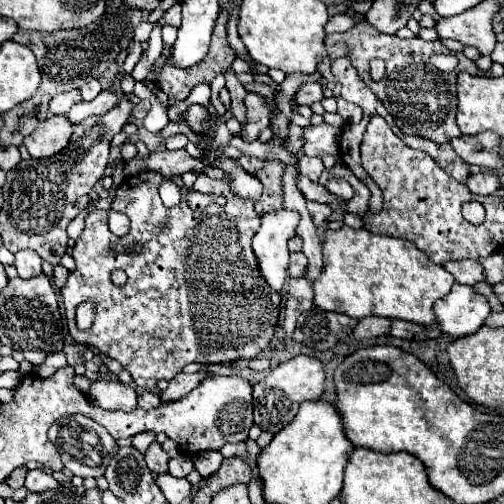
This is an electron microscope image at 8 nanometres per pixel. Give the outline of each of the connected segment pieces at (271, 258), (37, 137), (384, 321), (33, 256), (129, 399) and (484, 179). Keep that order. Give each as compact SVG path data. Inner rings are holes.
M286 208L278 210L274 214L266 214L262 218L260 230L252 238L252 250L256 254L256 262L258 262L260 274L264 276L264 280L268 282L268 286L272 290L276 290L276 292L282 292L284 284L286 284L286 270L288 270L288 258L290 258L286 242L296 234L294 228L298 226L298 220L300 220L300 216L296 212L292 212L292 210L286 210Z
M48 116L44 122L36 126L36 130L24 138L24 146L28 148L32 158L48 158L64 150L74 134L72 122L66 116Z
M364 318L358 322L358 326L352 332L352 338L364 340L364 338L376 338L376 336L386 336L390 332L390 320L388 318Z
M20 250L16 254L16 270L18 270L18 276L20 278L34 278L34 274L42 274L42 268L40 268L40 256L32 250Z
M108 380L92 382L92 386L88 390L88 398L96 406L102 406L104 410L130 412L138 406L136 390L132 386L122 384L122 382L108 382Z
M480 172L468 178L466 186L470 188L470 192L480 194L480 196L490 196L494 190L498 190L498 176L490 174L490 172Z

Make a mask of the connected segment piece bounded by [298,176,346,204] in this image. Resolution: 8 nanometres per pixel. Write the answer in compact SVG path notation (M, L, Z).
M298 176L298 188L302 190L302 194L312 200L312 202L322 202L322 204L344 204L346 200L336 198L334 194L330 194L324 186L320 186L318 182L312 182L304 176Z

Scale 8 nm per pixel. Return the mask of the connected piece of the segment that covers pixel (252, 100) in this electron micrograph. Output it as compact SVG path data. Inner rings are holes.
M246 94L246 126L242 128L240 136L244 142L254 142L258 134L270 126L270 112L264 104L264 98L258 94Z

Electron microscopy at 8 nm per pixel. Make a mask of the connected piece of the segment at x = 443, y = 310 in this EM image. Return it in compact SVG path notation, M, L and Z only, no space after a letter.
M454 284L452 290L434 302L442 334L460 338L474 334L490 314L488 300L472 286Z

